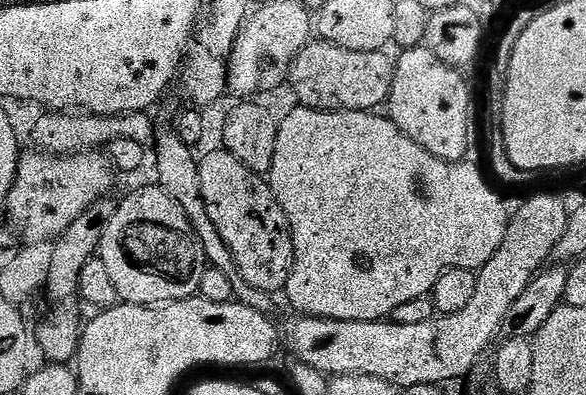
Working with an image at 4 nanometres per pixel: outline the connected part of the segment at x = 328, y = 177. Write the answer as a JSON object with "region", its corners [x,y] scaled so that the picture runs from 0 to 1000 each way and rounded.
{"region":[[[509,266],[490,296],[473,314],[473,354],[469,357],[469,408],[462,418],[456,461],[469,489],[469,509],[483,529],[493,562],[493,587],[500,603],[500,686],[483,729],[483,747],[515,800],[538,808],[577,808],[578,813],[619,813],[640,818],[657,813],[669,800],[681,772],[695,772],[703,757],[724,757],[739,734],[749,701],[770,681],[797,681],[814,686],[858,620],[858,600],[865,590],[865,570],[872,552],[870,527],[862,527],[848,484],[828,456],[828,443],[802,408],[765,413],[708,367],[701,347],[695,347],[671,314],[669,301],[650,286],[635,281],[539,281],[536,271]]]}

